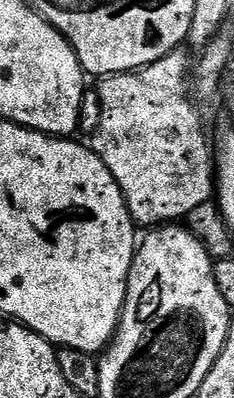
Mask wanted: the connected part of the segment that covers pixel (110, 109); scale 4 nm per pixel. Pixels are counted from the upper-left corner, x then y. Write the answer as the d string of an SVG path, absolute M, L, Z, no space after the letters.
M184 51L166 55L155 65L134 73L118 73L99 82L102 123L91 138L91 148L106 163L110 175L118 183L133 222L143 227L163 227L187 219L194 207L202 207L213 200L215 192L214 145L200 126L200 117L188 102L188 57Z

